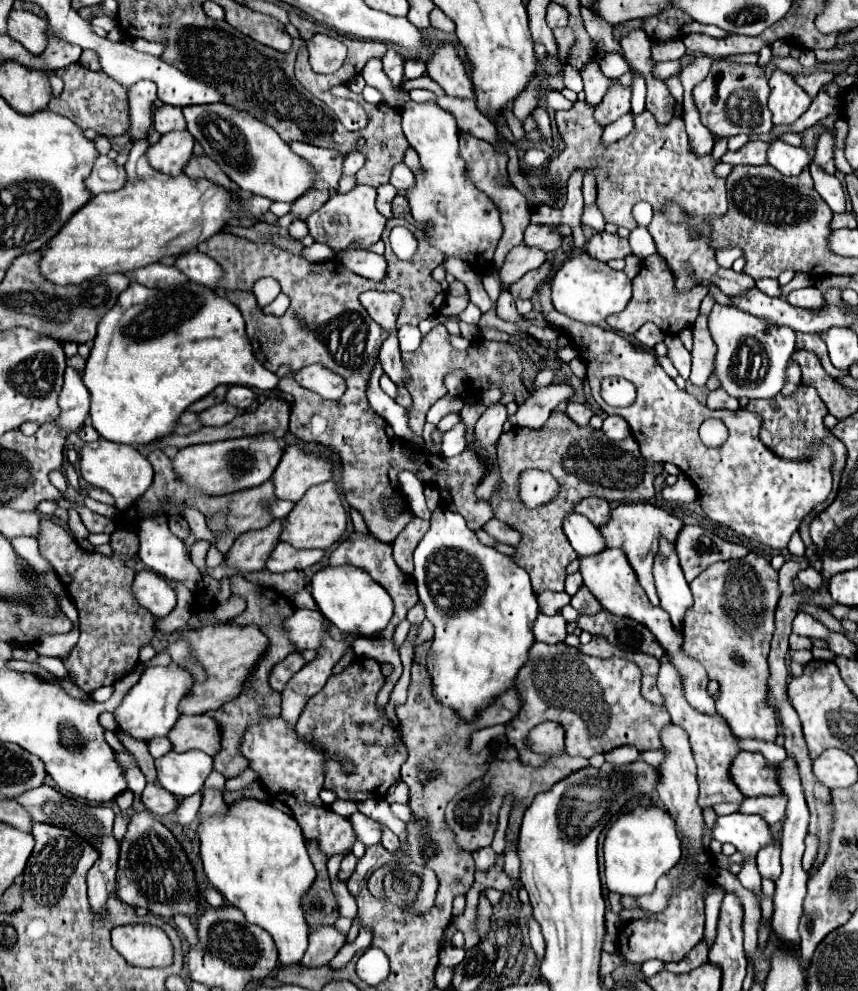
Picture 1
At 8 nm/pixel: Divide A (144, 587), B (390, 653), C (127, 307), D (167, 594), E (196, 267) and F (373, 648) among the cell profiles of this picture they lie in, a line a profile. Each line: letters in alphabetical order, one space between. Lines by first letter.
A D
B F
C
E

